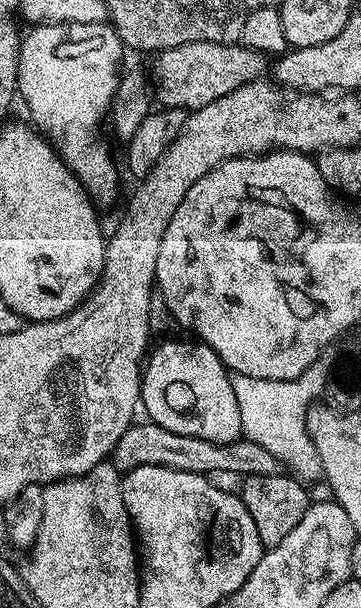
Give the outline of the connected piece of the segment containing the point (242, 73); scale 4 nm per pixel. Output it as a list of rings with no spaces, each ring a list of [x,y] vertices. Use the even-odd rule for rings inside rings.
[[[198,41],[188,45],[176,45],[167,51],[157,52],[152,75],[152,91],[163,108],[186,107],[187,112],[199,111],[204,105],[212,105],[220,97],[240,89],[245,83],[261,80],[267,74],[268,59],[256,49],[248,49],[237,43],[208,43]]]

